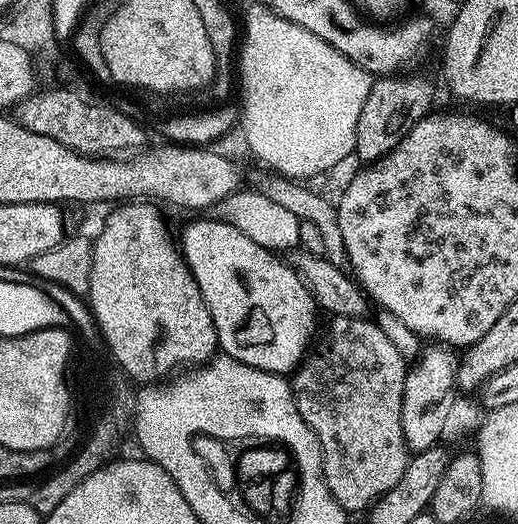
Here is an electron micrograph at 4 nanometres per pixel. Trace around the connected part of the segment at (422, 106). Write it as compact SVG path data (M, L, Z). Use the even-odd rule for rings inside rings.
M377 77L374 78L371 89L367 93L367 101L363 101L363 113L359 113L359 125L357 126L356 158L361 158L362 164L374 163L376 159L382 159L387 153L403 141L407 133L426 115L430 114L433 103L433 87L425 79L409 79L413 77Z

